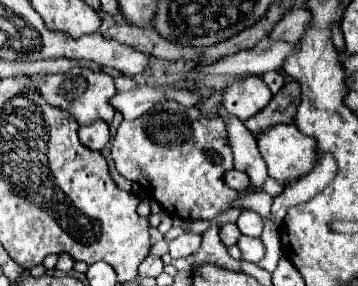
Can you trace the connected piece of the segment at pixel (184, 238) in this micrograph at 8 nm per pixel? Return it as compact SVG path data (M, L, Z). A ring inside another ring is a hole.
M184 232L178 238L174 238L170 242L170 256L172 258L184 258L194 254L200 248L200 234L192 234L192 232Z

